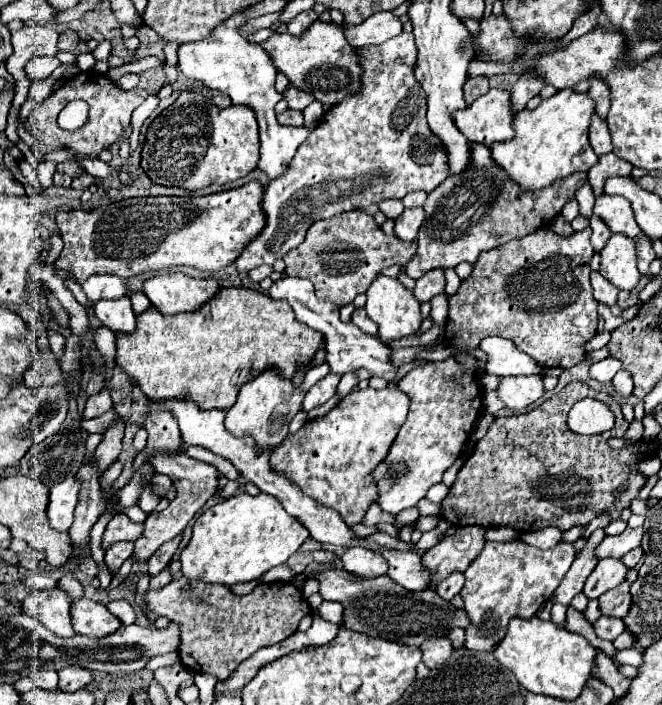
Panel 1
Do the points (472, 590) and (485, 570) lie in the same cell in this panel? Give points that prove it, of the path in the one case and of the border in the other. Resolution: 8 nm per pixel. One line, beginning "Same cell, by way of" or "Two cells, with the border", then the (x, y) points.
Same cell, by way of (475, 580)

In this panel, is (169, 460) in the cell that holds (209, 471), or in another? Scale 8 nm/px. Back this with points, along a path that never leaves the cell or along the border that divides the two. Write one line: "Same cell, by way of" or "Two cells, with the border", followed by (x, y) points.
Same cell, by way of (176, 468)

